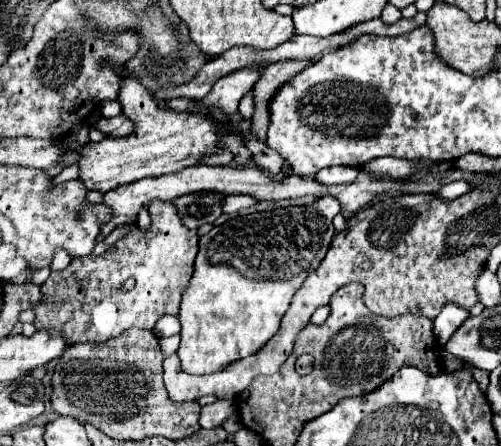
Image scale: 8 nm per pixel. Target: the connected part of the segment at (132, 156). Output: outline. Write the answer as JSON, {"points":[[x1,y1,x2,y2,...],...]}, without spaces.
{"points":[[128,66,116,68,116,72,120,72,118,104,124,110,122,114,130,116,130,120,136,124,136,130,130,136,118,140,90,142,82,150,78,150,82,156,82,160,78,162,80,180,88,190,108,192,120,184,130,184,146,176,180,172,182,168,196,164,204,152,216,146,218,134,214,120,200,114,172,112,168,108,162,108,142,86,142,82,128,70]]}

